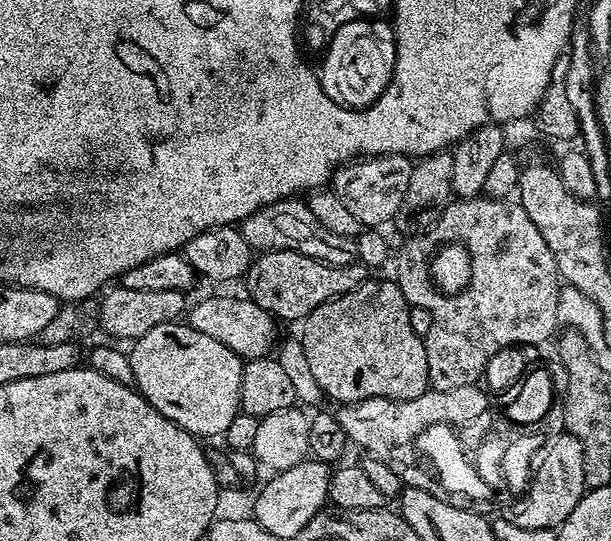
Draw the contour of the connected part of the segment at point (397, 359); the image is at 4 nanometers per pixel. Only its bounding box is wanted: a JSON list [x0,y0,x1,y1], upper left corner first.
[301,278,429,405]

